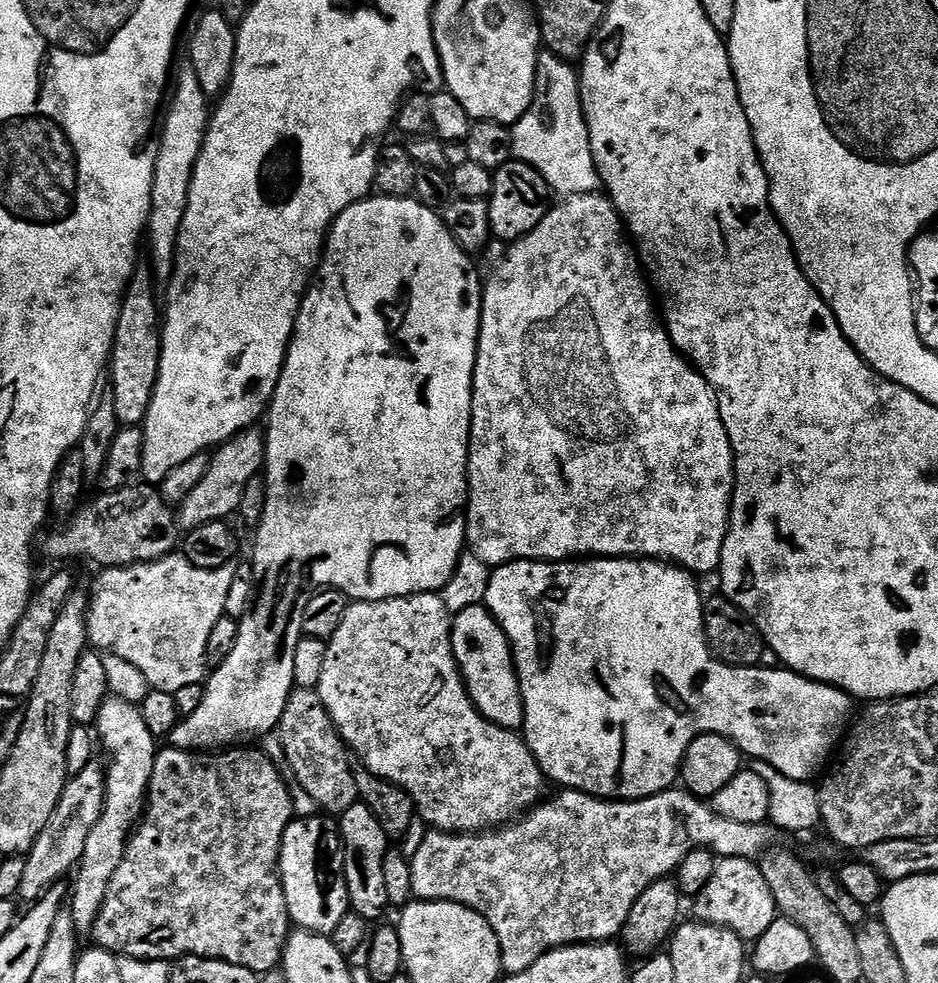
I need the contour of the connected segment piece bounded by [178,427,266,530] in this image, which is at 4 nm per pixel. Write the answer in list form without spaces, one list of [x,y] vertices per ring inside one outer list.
[[[255,427],[248,428],[215,449],[202,482],[198,482],[198,486],[194,486],[194,490],[190,490],[188,497],[178,506],[178,524],[181,529],[206,526],[206,522],[215,520],[228,520],[239,513],[246,482],[261,475],[265,467],[266,436],[263,431],[256,431]]]

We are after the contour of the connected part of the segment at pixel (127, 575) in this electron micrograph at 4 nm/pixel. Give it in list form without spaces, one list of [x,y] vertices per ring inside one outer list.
[[[169,554],[149,564],[125,564],[118,568],[104,568],[96,585],[90,588],[88,601],[88,638],[93,649],[117,656],[136,666],[145,675],[149,689],[175,694],[182,686],[204,684],[210,672],[206,642],[218,618],[226,610],[226,594],[234,583],[236,564],[218,570],[202,570],[194,566],[183,554]]]

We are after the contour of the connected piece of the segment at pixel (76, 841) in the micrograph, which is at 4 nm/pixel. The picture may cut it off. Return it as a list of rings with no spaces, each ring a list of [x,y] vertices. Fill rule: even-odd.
[[[93,762],[86,766],[86,770],[82,770],[76,776],[69,776],[68,784],[62,790],[62,798],[58,798],[58,806],[54,806],[54,814],[50,818],[50,822],[46,826],[46,830],[42,830],[42,834],[38,834],[38,842],[34,842],[34,846],[30,849],[26,857],[26,874],[22,874],[22,886],[20,887],[19,899],[21,901],[28,900],[27,902],[35,902],[48,891],[54,884],[61,883],[65,878],[64,875],[71,873],[73,869],[79,865],[82,854],[86,850],[86,842],[90,839],[90,833],[94,830],[94,825],[98,823],[98,818],[102,818],[102,806],[104,805],[104,799],[106,798],[106,772],[103,767],[98,766],[99,763]]]

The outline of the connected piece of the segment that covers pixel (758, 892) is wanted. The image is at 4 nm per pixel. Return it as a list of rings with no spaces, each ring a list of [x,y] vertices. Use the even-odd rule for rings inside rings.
[[[723,858],[716,865],[714,878],[694,897],[696,904],[695,919],[702,924],[722,926],[734,930],[746,942],[754,942],[778,918],[774,894],[770,894],[770,886],[766,886],[766,878],[762,878],[762,870],[755,860],[746,858]]]

